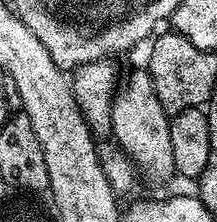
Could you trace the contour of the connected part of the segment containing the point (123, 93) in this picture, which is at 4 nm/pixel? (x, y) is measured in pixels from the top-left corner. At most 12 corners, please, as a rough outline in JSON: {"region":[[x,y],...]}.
{"region":[[149,71],[125,73],[114,140],[150,176],[175,175],[171,117]]}

